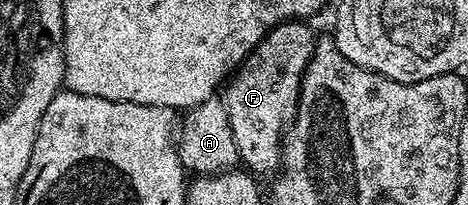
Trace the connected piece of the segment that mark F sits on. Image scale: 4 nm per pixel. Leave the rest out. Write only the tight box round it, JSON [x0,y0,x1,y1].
[221,19,317,174]

